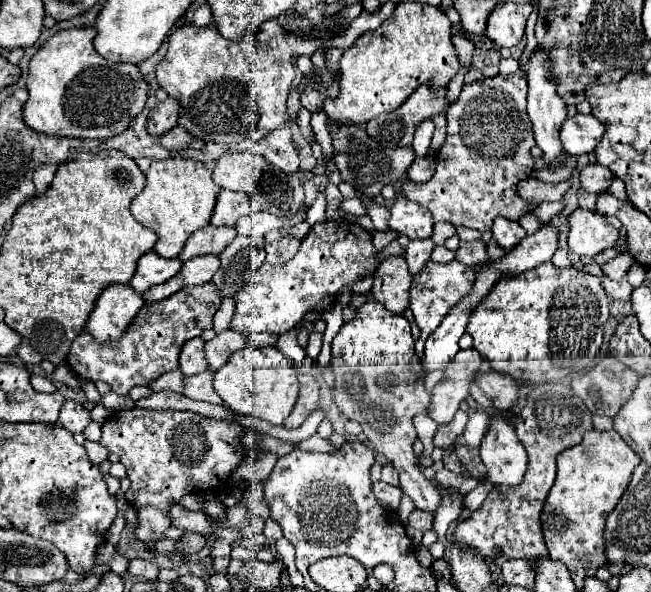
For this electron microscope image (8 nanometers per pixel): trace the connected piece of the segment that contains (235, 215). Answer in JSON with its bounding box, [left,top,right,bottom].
[210,190,250,226]

